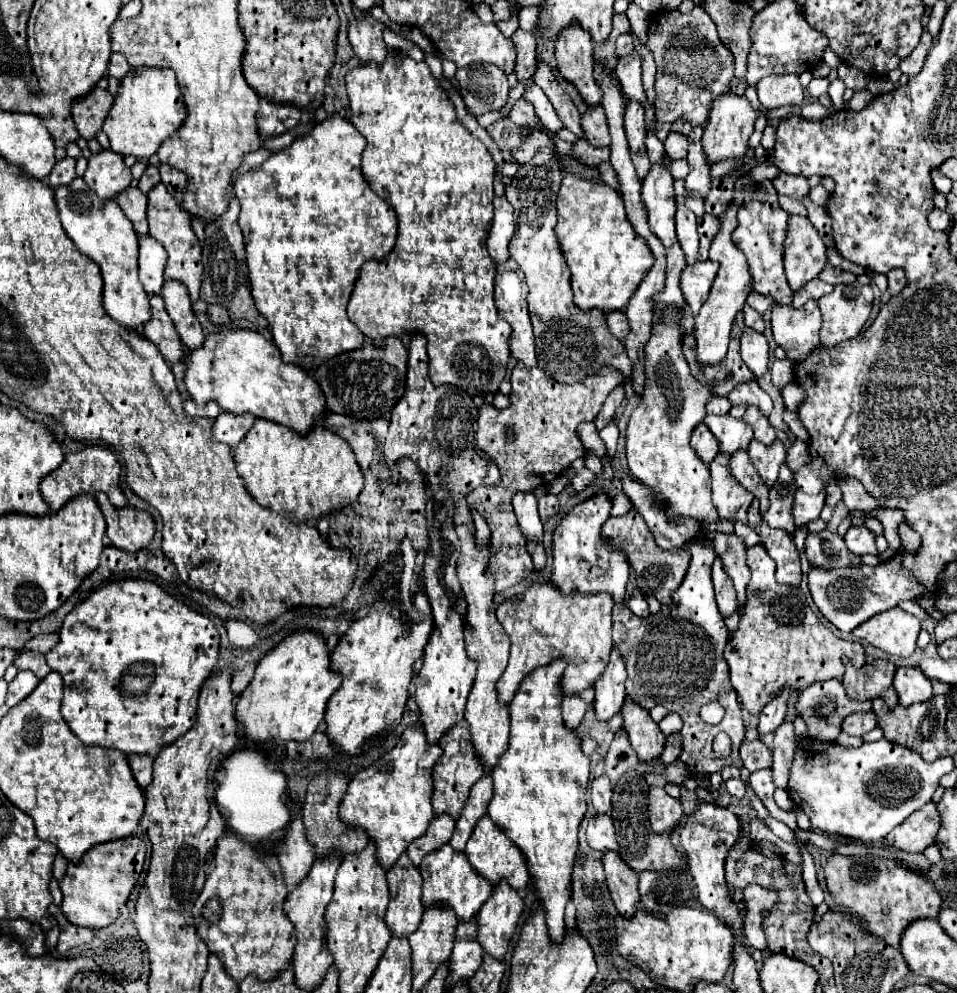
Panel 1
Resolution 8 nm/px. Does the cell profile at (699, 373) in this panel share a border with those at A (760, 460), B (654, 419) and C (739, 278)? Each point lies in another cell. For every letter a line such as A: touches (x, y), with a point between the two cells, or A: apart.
A: apart
B: touches (691, 374)
C: touches (727, 346)

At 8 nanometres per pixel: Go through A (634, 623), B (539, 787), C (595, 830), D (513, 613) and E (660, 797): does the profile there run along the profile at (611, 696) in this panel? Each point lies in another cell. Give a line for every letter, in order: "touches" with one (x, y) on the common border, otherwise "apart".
A: touches (625, 669)
B: apart
C: apart
D: touches (605, 667)
E: apart

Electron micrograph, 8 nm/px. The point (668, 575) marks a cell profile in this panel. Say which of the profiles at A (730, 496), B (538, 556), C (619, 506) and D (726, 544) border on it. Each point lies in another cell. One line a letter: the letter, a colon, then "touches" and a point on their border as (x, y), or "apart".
A: apart
B: apart
C: touches (621, 514)
D: apart

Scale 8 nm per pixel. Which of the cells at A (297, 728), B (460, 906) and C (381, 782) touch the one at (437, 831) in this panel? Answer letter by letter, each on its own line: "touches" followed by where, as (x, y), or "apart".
A: apart
B: touches (431, 852)
C: touches (421, 836)

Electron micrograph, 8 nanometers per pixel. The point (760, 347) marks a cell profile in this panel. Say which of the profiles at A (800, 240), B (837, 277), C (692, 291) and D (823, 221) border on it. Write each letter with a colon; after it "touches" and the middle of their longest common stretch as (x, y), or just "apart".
A: apart
B: apart
C: apart
D: apart

